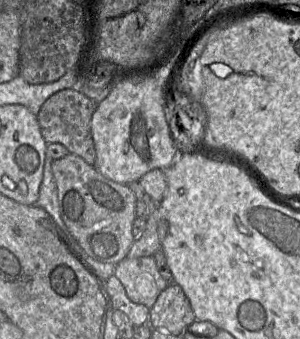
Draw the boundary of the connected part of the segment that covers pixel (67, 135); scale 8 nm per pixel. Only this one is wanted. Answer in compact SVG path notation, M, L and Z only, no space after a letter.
M77 86L51 95L37 114L41 133L46 143L59 143L66 147L69 153L78 155L88 164L93 165L96 152L91 134L91 118L97 105L80 92Z

